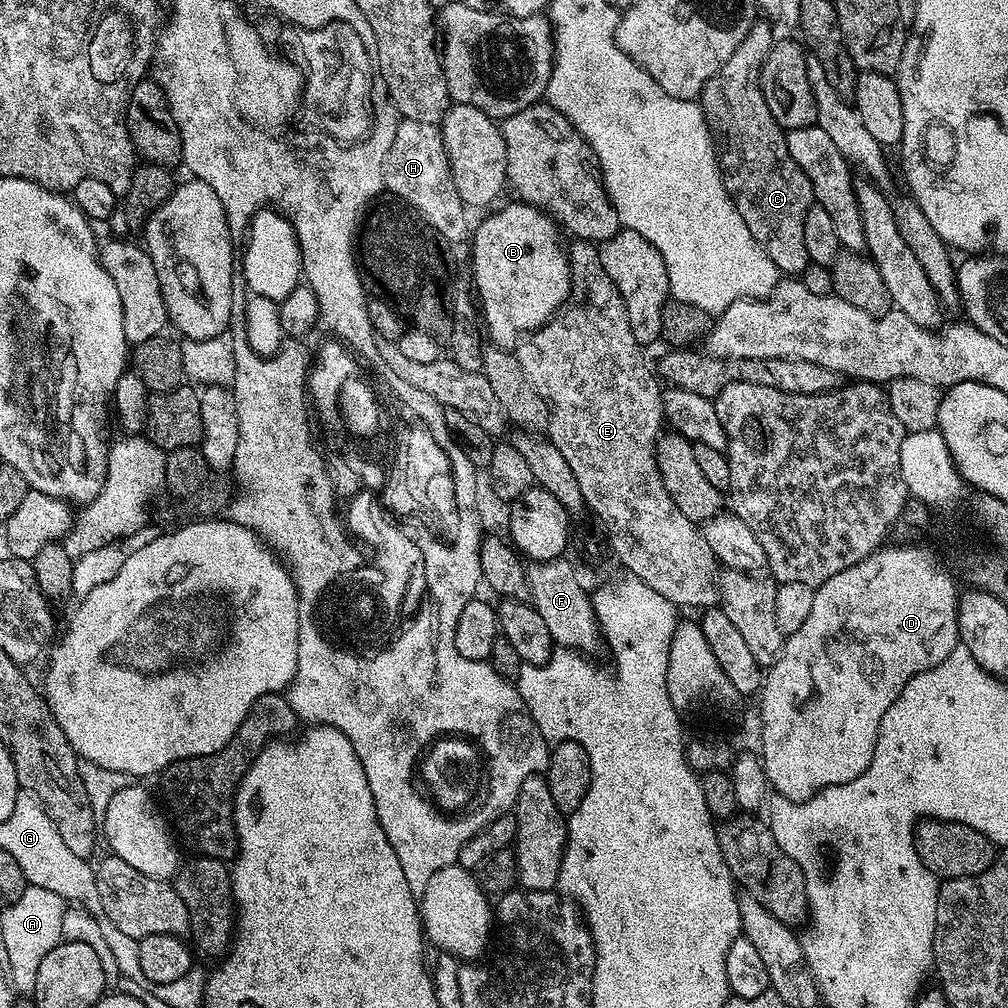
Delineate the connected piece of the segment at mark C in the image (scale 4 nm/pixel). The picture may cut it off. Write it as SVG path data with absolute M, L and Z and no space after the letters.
M763 22L753 24L752 29L744 33L738 50L734 50L734 54L730 54L730 58L722 65L716 76L706 82L706 86L698 97L698 103L704 109L704 119L709 125L714 126L718 133L720 143L718 159L730 198L737 204L743 221L761 244L761 248L769 254L778 272L785 277L796 278L801 275L799 272L810 268L810 261L806 254L806 241L802 238L802 221L806 218L806 210L813 204L814 197L810 178L806 178L806 174L802 174L794 158L790 158L785 129L780 128L778 122L774 122L774 114L770 114L770 106L766 106L766 98L760 89L760 71L766 54L774 43L770 26L772 24L764 23L766 24Z

